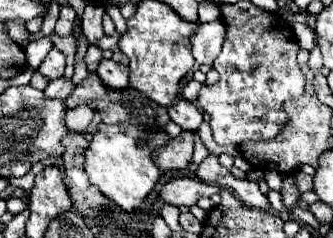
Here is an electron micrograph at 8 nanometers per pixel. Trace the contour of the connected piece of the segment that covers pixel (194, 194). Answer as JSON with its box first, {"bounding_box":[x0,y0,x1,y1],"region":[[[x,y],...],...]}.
{"bounding_box":[159,178,221,208],"region":[[[173,178],[161,188],[159,198],[165,204],[173,204],[177,208],[181,208],[181,206],[191,208],[201,196],[213,196],[219,192],[221,192],[219,186],[211,186],[211,184],[205,184],[195,178]]]}

